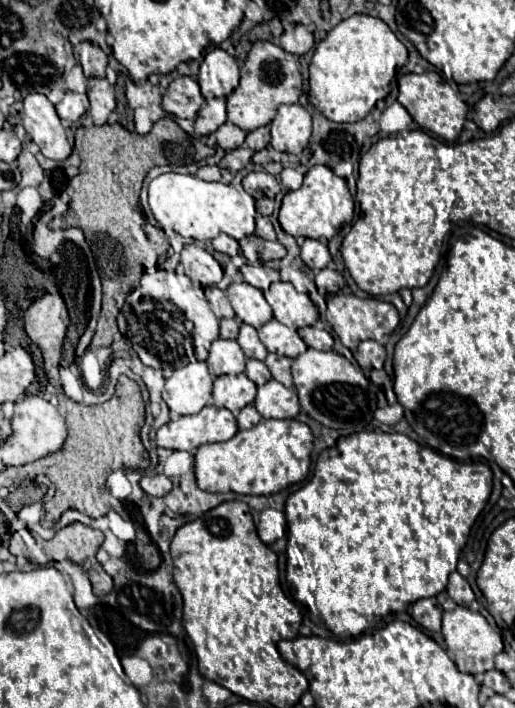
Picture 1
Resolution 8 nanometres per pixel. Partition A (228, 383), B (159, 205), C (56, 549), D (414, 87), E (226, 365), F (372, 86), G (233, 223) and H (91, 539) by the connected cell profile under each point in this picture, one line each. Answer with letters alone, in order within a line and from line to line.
A
B G
C H
D
E
F

